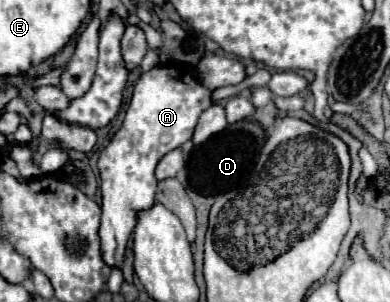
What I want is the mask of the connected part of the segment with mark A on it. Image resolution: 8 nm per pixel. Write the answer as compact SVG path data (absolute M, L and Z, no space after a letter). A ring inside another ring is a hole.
M155 66L149 72L143 72L137 80L125 122L99 156L103 194L99 240L107 266L123 268L127 242L139 220L139 212L145 212L155 204L157 180L153 170L157 162L167 152L191 140L193 126L211 104L211 90L205 90L193 74L175 66Z

